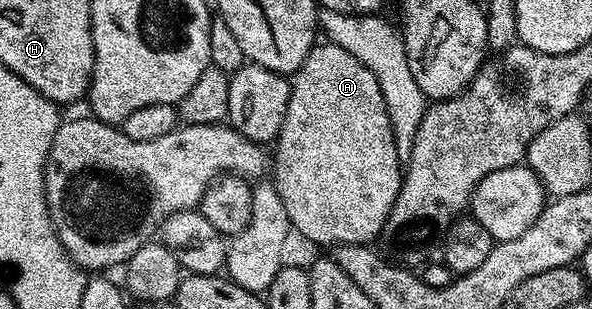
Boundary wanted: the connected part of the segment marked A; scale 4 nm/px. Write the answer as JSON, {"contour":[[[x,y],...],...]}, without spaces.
{"contour":[[[323,41],[311,48],[309,57],[300,65],[299,70],[294,72],[290,80],[291,92],[289,93],[289,109],[285,113],[285,121],[279,130],[279,138],[273,147],[273,182],[280,194],[282,204],[288,214],[292,228],[299,231],[305,237],[318,245],[331,243],[338,245],[341,243],[366,243],[370,244],[371,239],[379,239],[383,234],[383,226],[387,224],[389,213],[393,209],[393,201],[397,201],[397,193],[403,184],[404,168],[397,157],[397,145],[393,137],[393,129],[389,125],[389,113],[385,105],[385,97],[381,97],[381,88],[377,85],[377,77],[357,61],[357,57],[345,53],[337,45]]]}

